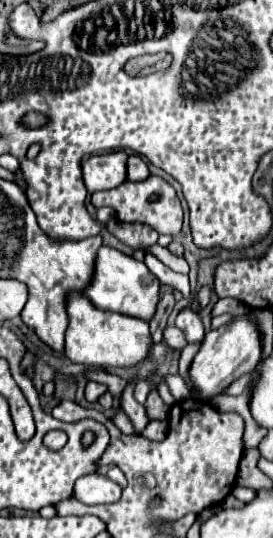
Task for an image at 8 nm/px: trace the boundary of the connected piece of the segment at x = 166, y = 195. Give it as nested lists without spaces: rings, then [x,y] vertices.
[[[148,176],[142,182],[126,180],[126,182],[122,182],[120,186],[112,188],[112,190],[96,192],[96,194],[92,194],[92,204],[96,208],[110,206],[116,212],[116,218],[120,222],[148,224],[148,226],[152,226],[160,234],[170,234],[170,236],[180,234],[180,226],[182,226],[182,206],[180,206],[180,200],[176,196],[176,190],[160,176]]]

